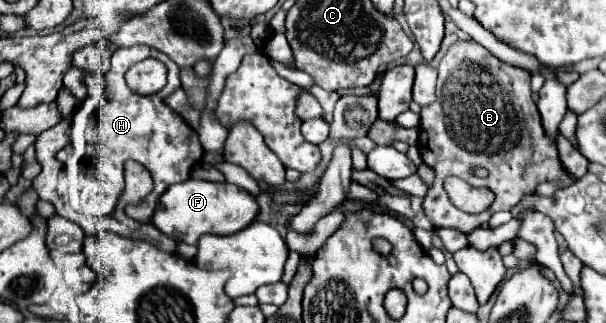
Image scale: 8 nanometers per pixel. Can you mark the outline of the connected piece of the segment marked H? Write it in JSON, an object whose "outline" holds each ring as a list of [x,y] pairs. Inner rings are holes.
{"outline":[[[147,45],[119,47],[119,49],[115,49],[115,53],[111,57],[111,69],[105,75],[105,79],[107,79],[107,87],[105,87],[105,95],[103,95],[103,105],[97,113],[97,139],[93,145],[93,177],[83,177],[83,181],[79,181],[83,213],[93,215],[93,217],[107,217],[111,211],[115,211],[117,201],[125,189],[123,163],[127,159],[135,159],[149,169],[155,187],[153,187],[153,193],[149,193],[141,203],[127,205],[125,213],[131,219],[149,221],[155,211],[155,205],[159,201],[159,195],[169,185],[187,181],[193,165],[197,165],[203,157],[203,147],[199,143],[197,133],[179,117],[179,113],[175,113],[165,103],[165,97],[169,97],[181,85],[179,83],[179,67],[165,53],[159,53],[157,49],[151,49]],[[147,57],[153,57],[153,59],[165,63],[169,77],[167,77],[167,85],[159,93],[143,97],[143,95],[133,93],[127,87],[125,71],[131,65],[135,65],[137,61],[143,61]]]}

